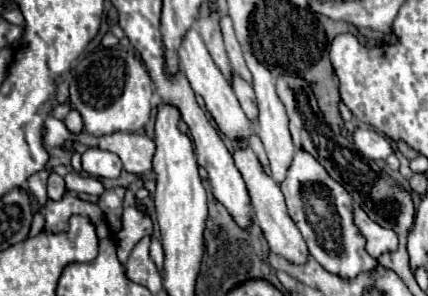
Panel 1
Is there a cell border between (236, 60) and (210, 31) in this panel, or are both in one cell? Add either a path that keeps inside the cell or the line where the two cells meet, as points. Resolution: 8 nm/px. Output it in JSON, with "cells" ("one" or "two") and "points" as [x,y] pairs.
{"cells":"two","points":[[220,12],[219,26],[222,32],[225,50],[233,70]]}

